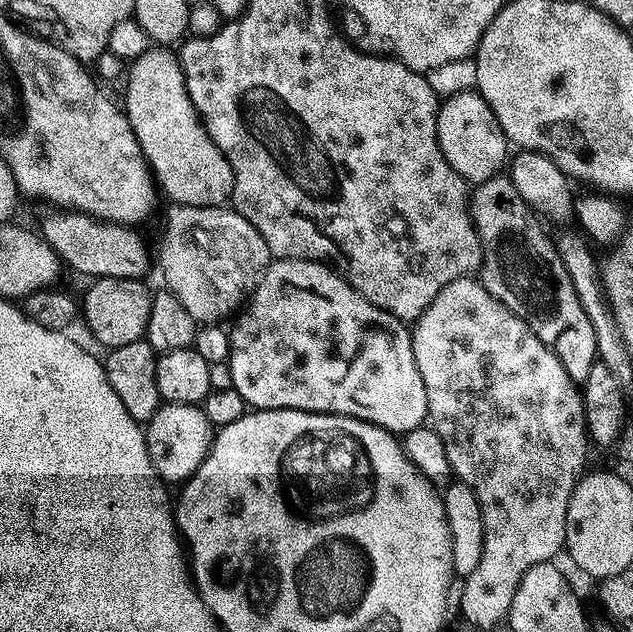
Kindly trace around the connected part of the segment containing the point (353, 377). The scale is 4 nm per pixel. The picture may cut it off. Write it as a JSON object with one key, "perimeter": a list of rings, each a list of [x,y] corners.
{"perimeter":[[[275,259],[263,272],[254,291],[246,300],[245,306],[238,312],[239,320],[235,328],[230,328],[231,337],[231,376],[233,387],[246,401],[248,408],[260,411],[273,409],[293,409],[294,411],[318,411],[324,415],[352,415],[355,419],[363,419],[366,423],[376,423],[392,433],[406,433],[414,427],[424,426],[427,419],[427,398],[425,397],[425,381],[421,381],[421,373],[417,369],[417,361],[413,357],[411,331],[402,319],[395,319],[387,311],[373,305],[361,293],[357,293],[345,280],[332,271],[326,263],[317,263],[314,259]]]}

